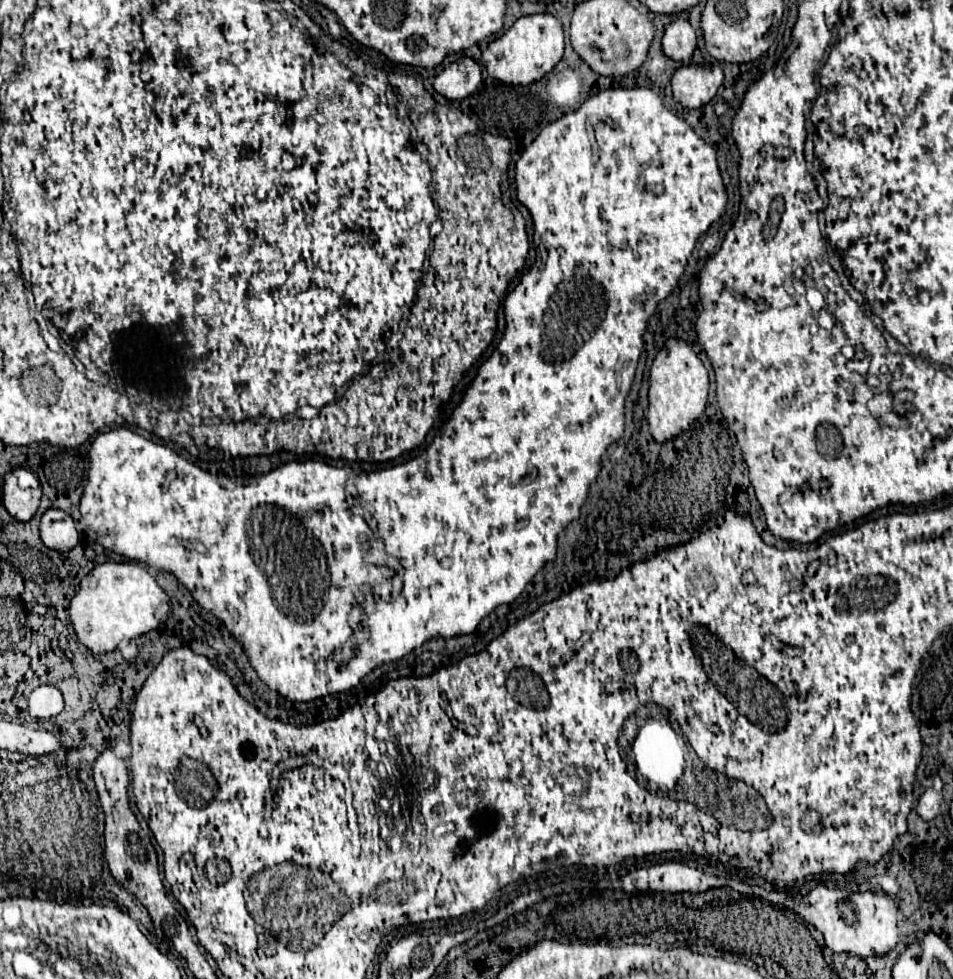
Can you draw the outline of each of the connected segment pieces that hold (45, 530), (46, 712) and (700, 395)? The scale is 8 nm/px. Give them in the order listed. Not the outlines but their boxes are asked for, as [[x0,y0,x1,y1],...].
[[41,509,79,551],[31,685,63,719],[647,339,709,441]]

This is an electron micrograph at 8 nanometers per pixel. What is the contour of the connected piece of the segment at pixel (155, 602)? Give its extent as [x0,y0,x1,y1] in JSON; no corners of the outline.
[69,561,171,653]

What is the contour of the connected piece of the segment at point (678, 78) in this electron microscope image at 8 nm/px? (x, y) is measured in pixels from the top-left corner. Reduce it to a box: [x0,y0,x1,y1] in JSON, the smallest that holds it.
[671,63,723,109]

